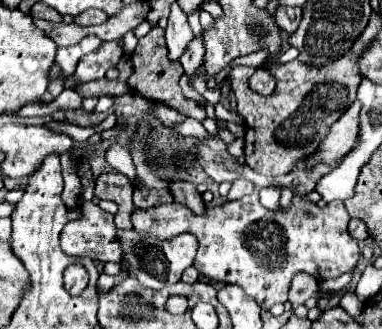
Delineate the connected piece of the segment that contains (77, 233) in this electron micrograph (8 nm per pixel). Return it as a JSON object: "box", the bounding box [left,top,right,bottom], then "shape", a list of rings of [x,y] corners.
{"box":[60,199,120,263],"shape":[[[82,199],[80,219],[68,221],[60,235],[60,247],[70,257],[120,263],[120,243],[116,241],[114,215],[102,211],[90,199]]]}

